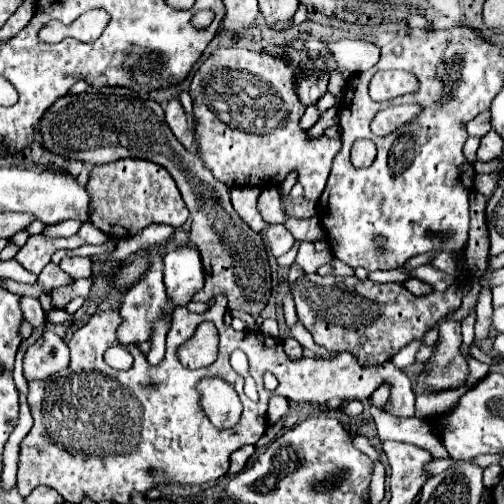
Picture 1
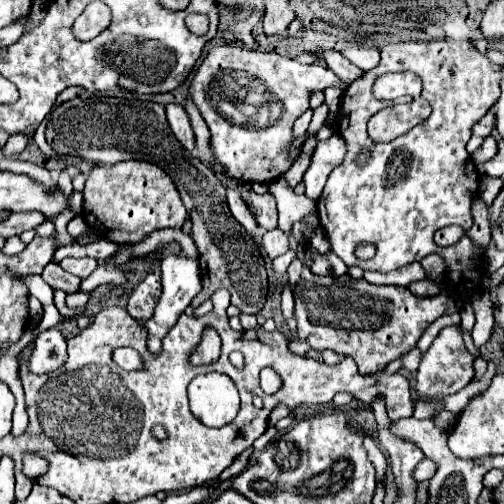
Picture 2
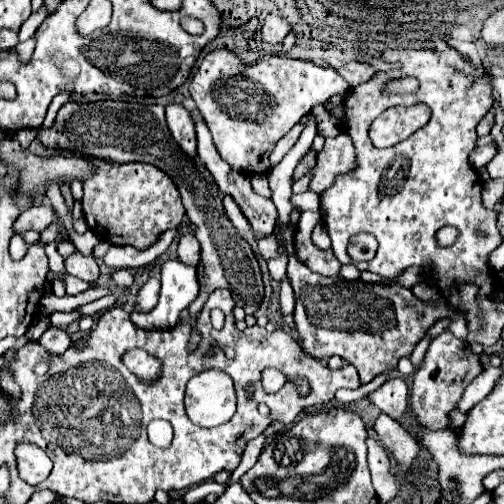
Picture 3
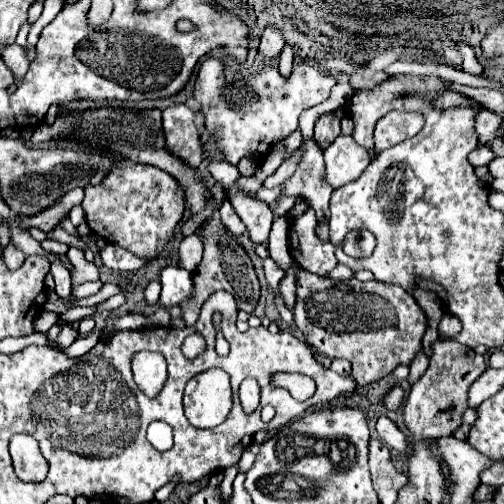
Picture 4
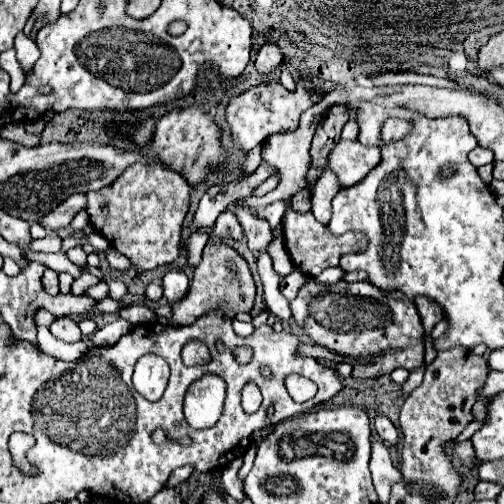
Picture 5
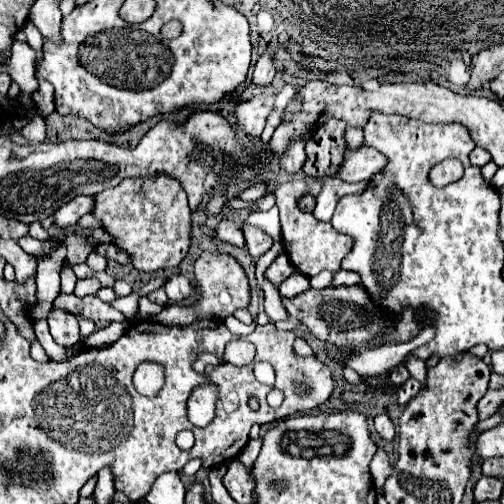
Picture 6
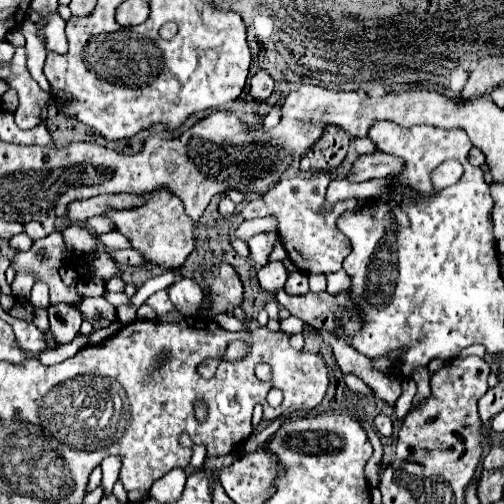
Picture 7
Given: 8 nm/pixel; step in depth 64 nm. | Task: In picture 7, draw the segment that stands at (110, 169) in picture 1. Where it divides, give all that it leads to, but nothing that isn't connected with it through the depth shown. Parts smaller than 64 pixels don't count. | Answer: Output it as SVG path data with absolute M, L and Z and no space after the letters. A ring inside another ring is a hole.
M158 188L138 196L144 198L142 206L126 210L108 210L104 212L104 216L110 218L116 230L128 238L130 246L146 258L142 268L152 270L160 266L170 270L182 266L188 254L194 250L194 224L192 218L184 212L184 202L166 188Z

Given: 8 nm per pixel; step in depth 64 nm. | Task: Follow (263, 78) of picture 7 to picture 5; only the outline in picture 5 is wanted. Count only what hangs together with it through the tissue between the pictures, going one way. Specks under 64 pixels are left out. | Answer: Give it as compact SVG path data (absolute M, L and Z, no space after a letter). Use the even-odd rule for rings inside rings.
M276 42L262 44L262 48L258 50L258 56L256 56L256 70L262 74L268 74L280 62L282 62L282 48Z

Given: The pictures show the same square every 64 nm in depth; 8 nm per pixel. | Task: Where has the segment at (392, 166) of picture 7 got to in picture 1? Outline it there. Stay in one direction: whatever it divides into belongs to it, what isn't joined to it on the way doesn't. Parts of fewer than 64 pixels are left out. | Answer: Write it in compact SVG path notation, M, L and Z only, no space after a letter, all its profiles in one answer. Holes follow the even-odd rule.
M220 48L212 52L196 70L192 78L196 156L202 160L204 168L208 168L228 188L276 188L294 170L298 174L298 182L304 186L304 196L308 200L318 202L318 198L322 196L332 158L340 150L340 140L328 138L324 134L320 138L312 138L306 130L300 128L300 118L306 107L300 104L292 88L294 76L296 70L284 64L284 60L242 48Z

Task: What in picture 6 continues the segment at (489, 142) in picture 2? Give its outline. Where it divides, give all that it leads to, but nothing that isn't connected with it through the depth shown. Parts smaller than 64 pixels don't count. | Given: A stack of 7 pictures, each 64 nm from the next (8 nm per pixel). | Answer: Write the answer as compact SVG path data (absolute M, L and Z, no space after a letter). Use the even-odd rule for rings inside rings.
M474 148L472 152L470 152L470 162L474 164L474 166L484 166L484 164L488 164L492 160L492 156L488 156L488 152L484 152L484 148Z

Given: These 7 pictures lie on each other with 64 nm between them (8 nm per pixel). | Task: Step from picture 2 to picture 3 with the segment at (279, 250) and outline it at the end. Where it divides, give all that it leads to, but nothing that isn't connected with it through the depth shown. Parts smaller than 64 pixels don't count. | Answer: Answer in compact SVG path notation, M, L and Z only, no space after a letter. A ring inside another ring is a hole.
M272 232L270 236L264 236L264 238L258 240L258 250L260 250L262 258L270 260L270 258L276 258L276 256L278 256L278 250L280 250L280 246L282 246L278 240L280 240L280 238L278 238L276 232Z

